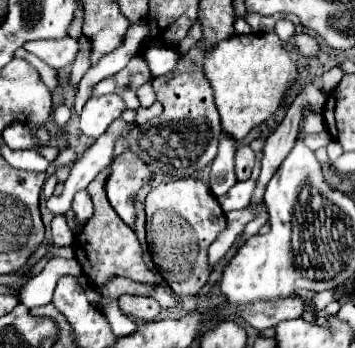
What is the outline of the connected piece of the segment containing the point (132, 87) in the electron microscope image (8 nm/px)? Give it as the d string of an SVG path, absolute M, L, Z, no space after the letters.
M137 54L121 72L117 72L117 74L101 80L93 88L93 96L115 92L115 94L121 94L121 98L125 100L127 108L137 110L139 108L137 88L143 86L149 78L151 78L151 70L149 70L147 62L143 60L143 54Z

